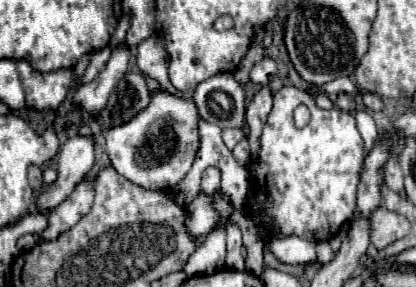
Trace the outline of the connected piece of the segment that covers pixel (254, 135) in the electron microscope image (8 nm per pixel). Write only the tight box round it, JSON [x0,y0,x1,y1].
[246,85,272,159]

